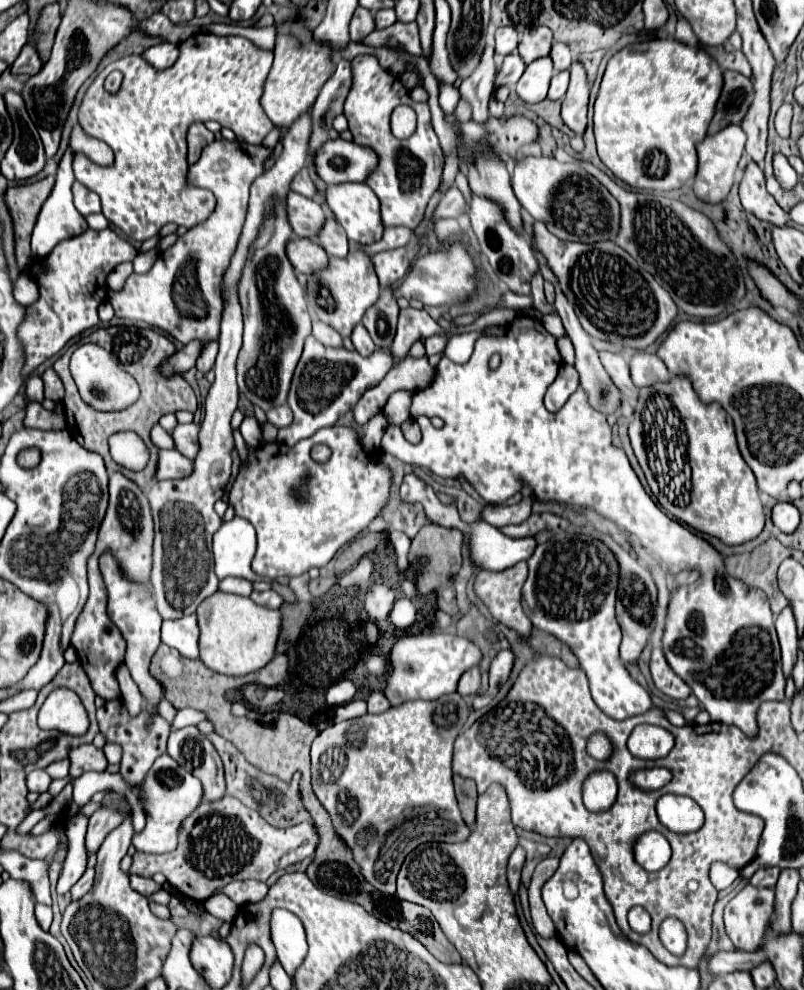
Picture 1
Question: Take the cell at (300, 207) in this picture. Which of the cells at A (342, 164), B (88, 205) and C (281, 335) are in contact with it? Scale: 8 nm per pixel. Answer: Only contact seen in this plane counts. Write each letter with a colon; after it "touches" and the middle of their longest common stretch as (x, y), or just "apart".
A: apart
B: apart
C: touches (287, 220)

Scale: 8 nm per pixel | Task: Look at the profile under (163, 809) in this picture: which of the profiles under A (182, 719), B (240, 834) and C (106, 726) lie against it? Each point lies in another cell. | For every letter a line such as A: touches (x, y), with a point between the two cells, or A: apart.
A: apart
B: touches (176, 835)
C: touches (149, 769)

